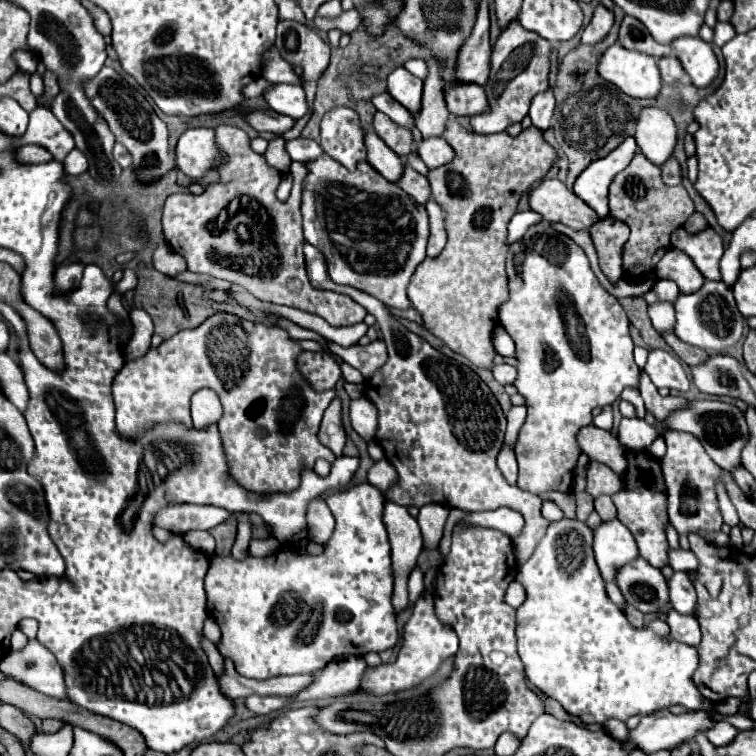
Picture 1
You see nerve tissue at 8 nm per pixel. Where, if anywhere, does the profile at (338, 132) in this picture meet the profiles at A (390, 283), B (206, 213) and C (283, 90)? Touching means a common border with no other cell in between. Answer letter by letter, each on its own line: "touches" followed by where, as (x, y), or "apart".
A: touches (342, 163)
B: apart
C: apart

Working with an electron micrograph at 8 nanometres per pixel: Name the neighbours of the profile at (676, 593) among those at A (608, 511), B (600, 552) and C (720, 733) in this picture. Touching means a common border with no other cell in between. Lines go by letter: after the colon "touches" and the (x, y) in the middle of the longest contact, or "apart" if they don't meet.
A: apart
B: apart
C: apart

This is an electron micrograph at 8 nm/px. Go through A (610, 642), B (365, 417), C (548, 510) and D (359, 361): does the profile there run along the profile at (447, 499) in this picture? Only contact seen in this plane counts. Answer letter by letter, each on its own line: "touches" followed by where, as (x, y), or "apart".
A: touches (535, 546)
B: touches (376, 415)
C: touches (542, 514)
D: touches (385, 360)

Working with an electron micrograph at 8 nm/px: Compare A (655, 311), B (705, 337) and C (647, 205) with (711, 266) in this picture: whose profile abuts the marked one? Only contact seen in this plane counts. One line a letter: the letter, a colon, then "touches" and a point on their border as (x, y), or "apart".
A: apart
B: touches (713, 280)
C: touches (672, 233)

